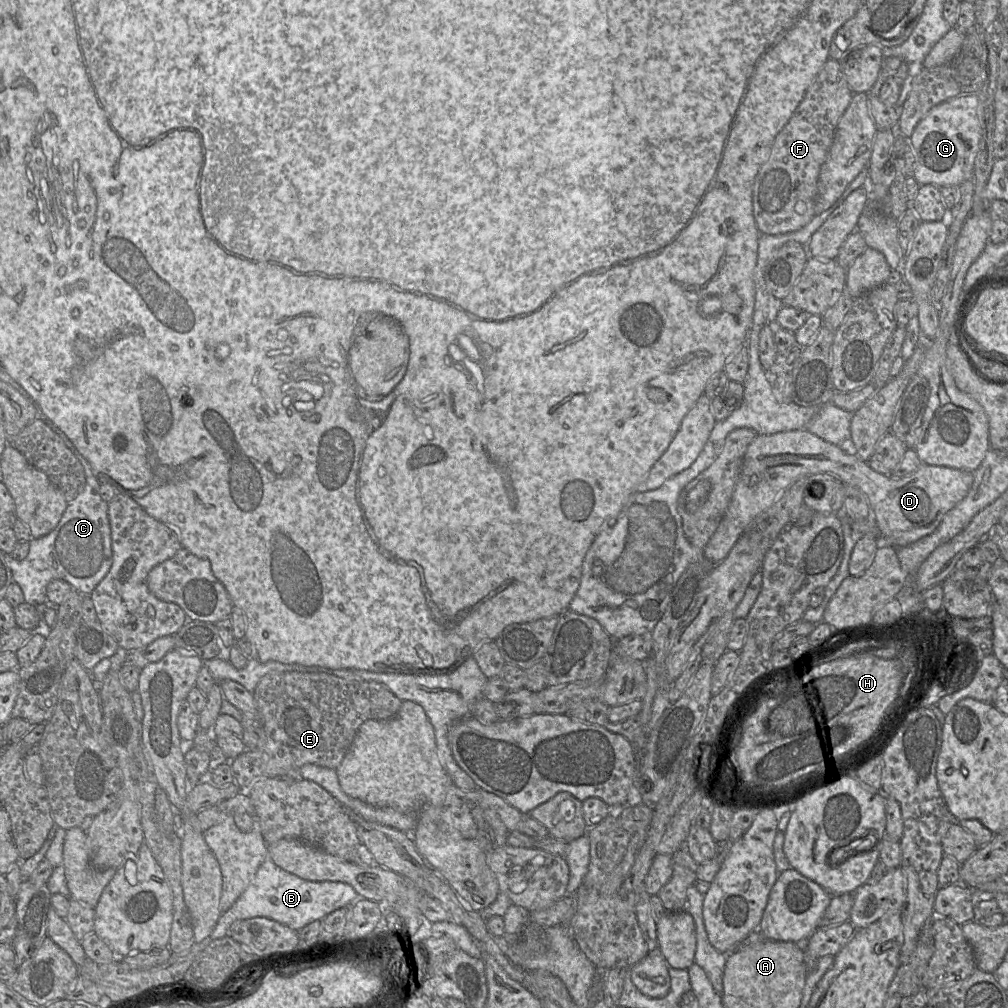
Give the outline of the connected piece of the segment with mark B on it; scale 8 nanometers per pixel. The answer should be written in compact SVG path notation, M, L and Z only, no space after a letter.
M268 857L259 866L253 880L236 902L220 915L210 939L228 935L229 928L235 921L253 917L270 918L299 931L310 922L355 903L359 898L353 887L347 883L305 880L283 870Z

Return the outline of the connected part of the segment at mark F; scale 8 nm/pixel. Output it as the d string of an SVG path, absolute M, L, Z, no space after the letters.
M829 58L788 123L776 136L770 155L755 178L753 215L761 234L798 231L815 216L820 169L827 159L838 122L853 95L844 77L841 61Z

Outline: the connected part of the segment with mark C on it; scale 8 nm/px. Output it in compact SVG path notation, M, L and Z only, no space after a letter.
M71 444L67 447L85 468L84 490L68 502L58 525L47 535L29 542L29 553L23 560L5 554L13 580L24 594L25 602L37 606L47 602L47 585L55 579L68 582L74 591L90 596L96 586L108 574L113 560L111 527L108 517L108 502L99 494L100 481L93 475L89 462Z

